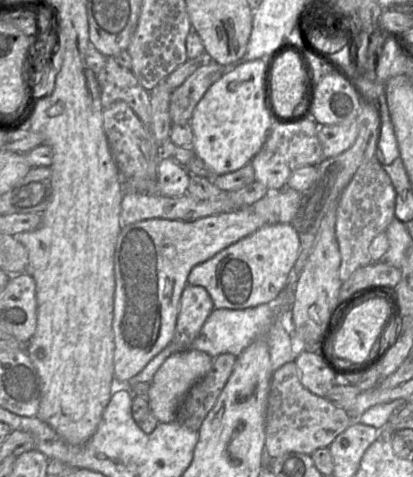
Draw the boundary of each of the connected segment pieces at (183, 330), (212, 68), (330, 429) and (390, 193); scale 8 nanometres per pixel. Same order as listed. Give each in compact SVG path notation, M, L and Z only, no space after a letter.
M187 284L181 296L172 343L182 350L191 348L214 309L213 300L204 287Z
M210 61L196 69L170 95L169 113L172 124L187 124L194 108L208 88L224 74L224 66Z
M290 361L273 372L265 439L265 449L271 458L275 459L289 452L311 455L319 448L329 447L354 421L355 418L345 409L336 406L326 397L311 393L302 385L295 361Z
M374 155L358 168L338 200L335 233L341 254L339 277L342 282L348 280L358 268L372 262L370 244L392 222L395 201L396 192L392 181Z

